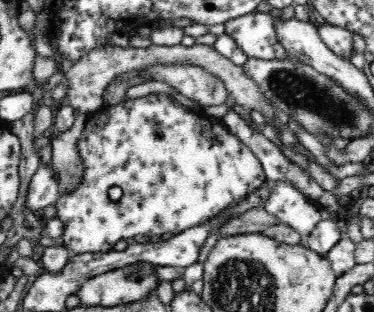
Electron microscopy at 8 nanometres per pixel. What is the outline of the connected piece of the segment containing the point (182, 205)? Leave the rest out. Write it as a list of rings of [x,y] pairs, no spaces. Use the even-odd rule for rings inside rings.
[[[162,92],[158,94],[150,93],[134,99],[124,98],[116,105],[104,106],[96,112],[91,113],[88,122],[86,122],[86,129],[83,131],[76,145],[79,165],[82,167],[81,179],[77,185],[73,186],[73,189],[68,189],[66,192],[62,191],[55,204],[57,210],[56,217],[63,223],[63,242],[70,249],[71,254],[106,252],[114,249],[116,242],[119,240],[125,239],[132,241],[139,234],[158,238],[166,232],[171,232],[175,235],[190,225],[195,225],[196,223],[201,223],[203,220],[209,219],[214,213],[256,190],[266,180],[263,166],[258,160],[258,157],[249,149],[249,146],[245,142],[242,142],[229,132],[223,118],[217,120],[210,115],[192,114],[177,102],[169,100],[167,95]],[[112,186],[118,186],[118,188],[123,190],[123,196],[118,201],[113,201],[108,195],[108,190]]]

